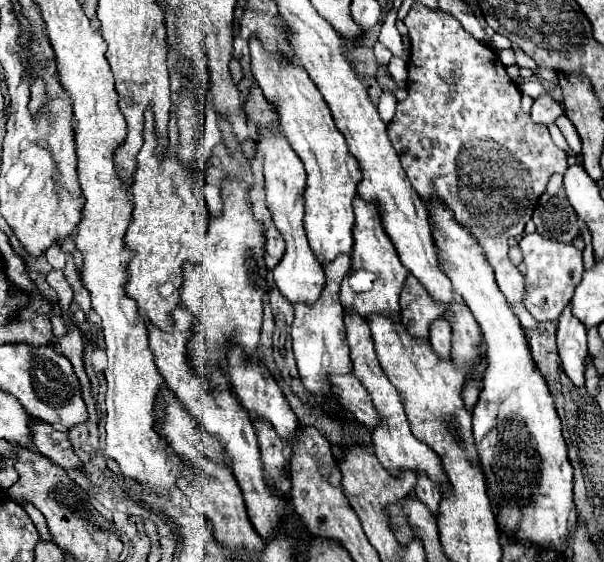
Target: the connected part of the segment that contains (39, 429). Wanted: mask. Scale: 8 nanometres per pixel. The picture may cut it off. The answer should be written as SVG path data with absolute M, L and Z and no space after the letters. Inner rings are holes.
M31 417L29 427L33 427L33 447L41 455L51 459L59 467L67 467L73 471L77 471L81 467L81 461L73 453L71 443L65 433L61 433L53 425L47 425L45 421L33 419L33 417Z

